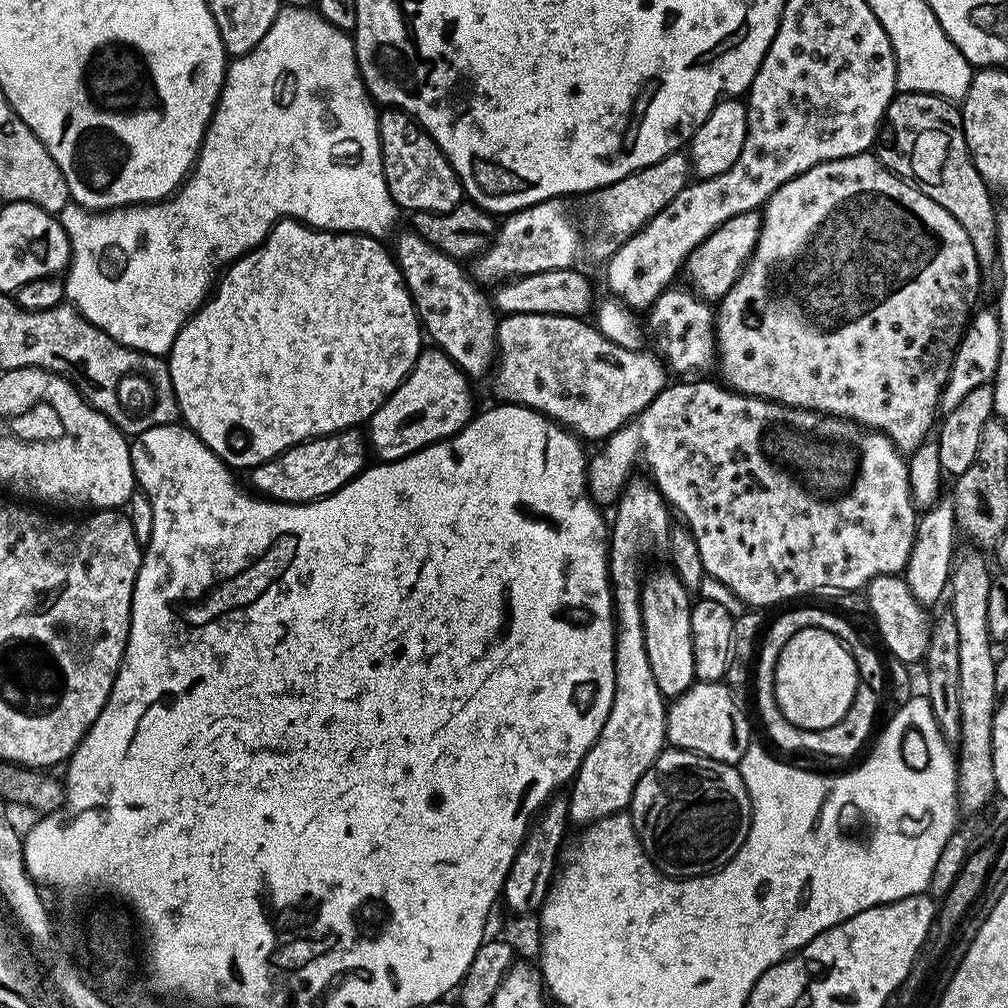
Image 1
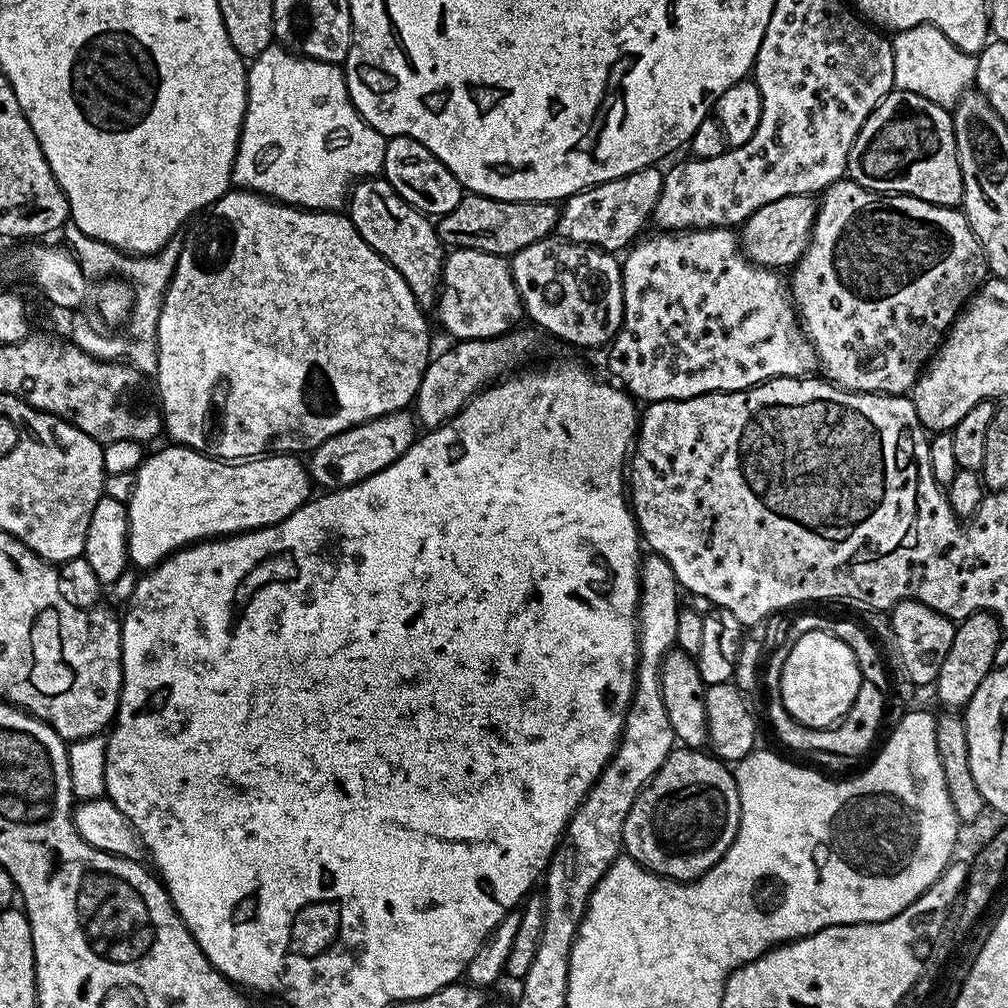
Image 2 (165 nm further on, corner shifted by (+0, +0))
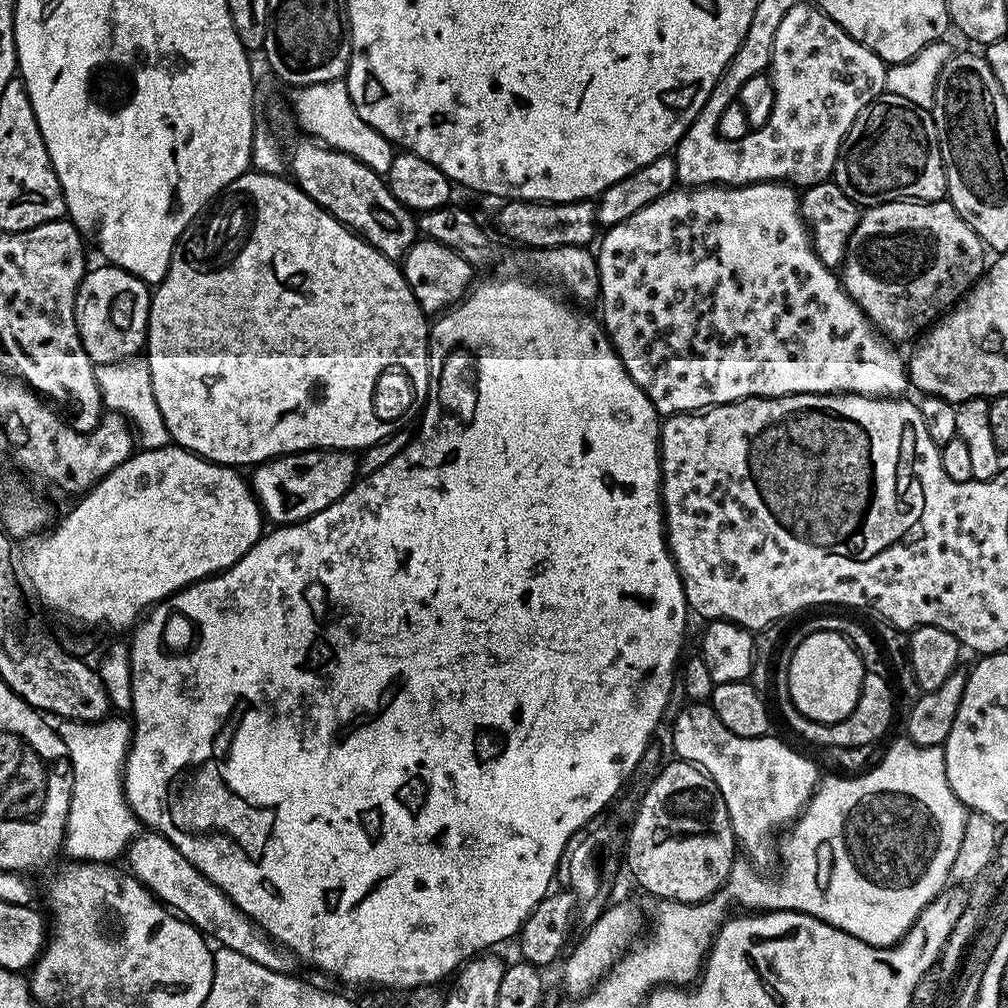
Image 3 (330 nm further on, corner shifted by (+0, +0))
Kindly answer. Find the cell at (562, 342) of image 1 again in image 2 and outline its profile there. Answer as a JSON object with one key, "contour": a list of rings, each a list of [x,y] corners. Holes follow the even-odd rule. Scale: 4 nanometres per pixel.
{"contour":[[[524,326],[513,329],[509,333],[496,336],[494,339],[462,340],[453,343],[452,348],[436,355],[429,361],[427,369],[423,372],[422,382],[416,392],[414,401],[414,415],[417,423],[426,430],[440,428],[446,421],[452,419],[472,400],[477,393],[483,391],[492,384],[497,383],[506,375],[513,373],[520,365],[519,362],[526,359],[538,346],[539,333],[532,328],[524,329]]]}

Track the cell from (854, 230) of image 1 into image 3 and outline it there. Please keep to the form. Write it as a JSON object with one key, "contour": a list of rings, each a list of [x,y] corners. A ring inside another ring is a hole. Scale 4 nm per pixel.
{"contour":[[[947,199],[934,200],[931,202],[895,200],[894,202],[886,202],[885,204],[873,204],[865,207],[863,211],[861,211],[860,221],[857,222],[854,234],[848,243],[848,254],[845,256],[842,265],[842,283],[844,289],[850,294],[850,298],[865,312],[868,319],[872,321],[873,328],[875,328],[881,336],[892,342],[897,342],[896,340],[909,340],[909,342],[912,342],[915,341],[925,329],[935,324],[945,312],[949,311],[949,309],[959,301],[960,297],[984,275],[986,271],[984,252],[986,253],[986,245],[984,241],[981,240],[980,235],[956,213],[954,206]]]}

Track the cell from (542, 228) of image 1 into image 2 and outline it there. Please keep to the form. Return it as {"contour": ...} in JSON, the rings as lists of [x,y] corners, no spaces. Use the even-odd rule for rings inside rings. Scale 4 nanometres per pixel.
{"contour":[[[653,166],[576,192],[563,201],[556,232],[571,244],[590,244],[606,252],[619,253],[627,249],[645,231],[643,228],[650,224],[658,194],[662,194],[663,181],[664,172]]]}

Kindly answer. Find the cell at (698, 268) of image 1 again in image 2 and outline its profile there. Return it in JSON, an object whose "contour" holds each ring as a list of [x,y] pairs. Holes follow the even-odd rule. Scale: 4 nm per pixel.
{"contour":[[[811,195],[787,196],[763,204],[739,229],[738,239],[744,255],[762,268],[791,269],[808,248],[808,239],[812,237],[812,228],[816,224],[817,207],[817,201]]]}

